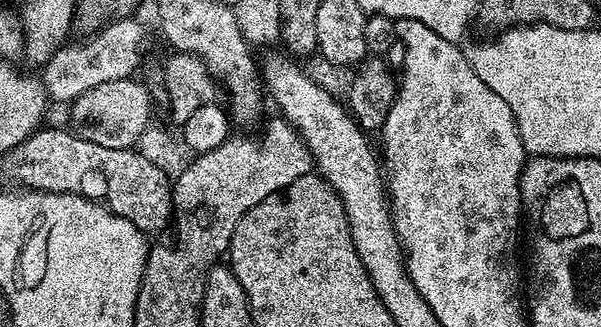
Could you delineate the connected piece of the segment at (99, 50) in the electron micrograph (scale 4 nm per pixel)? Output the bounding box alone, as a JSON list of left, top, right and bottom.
[40,19,144,103]

